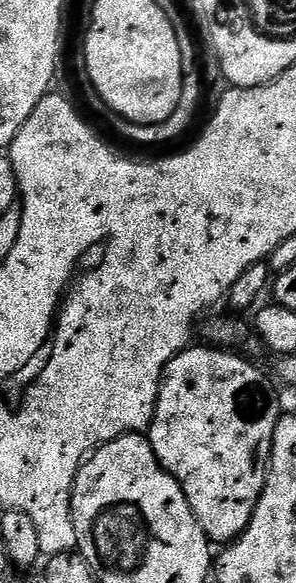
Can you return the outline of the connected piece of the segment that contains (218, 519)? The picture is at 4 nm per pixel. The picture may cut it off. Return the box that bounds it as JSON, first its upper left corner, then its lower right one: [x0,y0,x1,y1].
[148,345,280,544]

